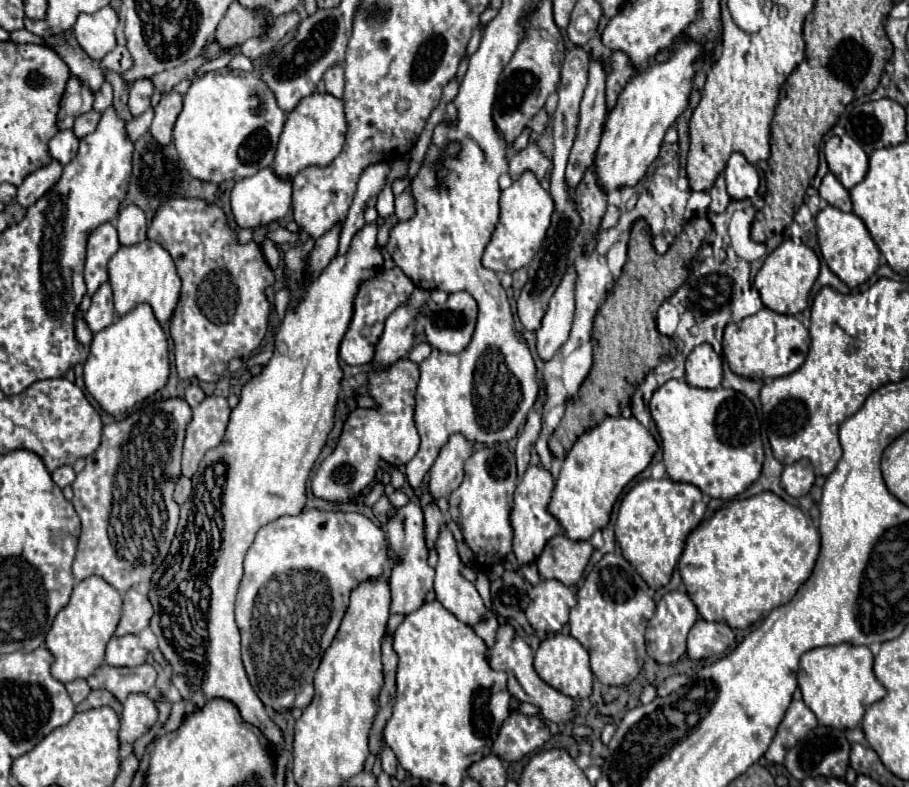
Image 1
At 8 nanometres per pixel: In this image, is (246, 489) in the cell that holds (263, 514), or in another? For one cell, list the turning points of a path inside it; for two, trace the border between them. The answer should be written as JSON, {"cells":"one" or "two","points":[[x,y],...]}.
{"cells":"one","points":[[260,499]]}

